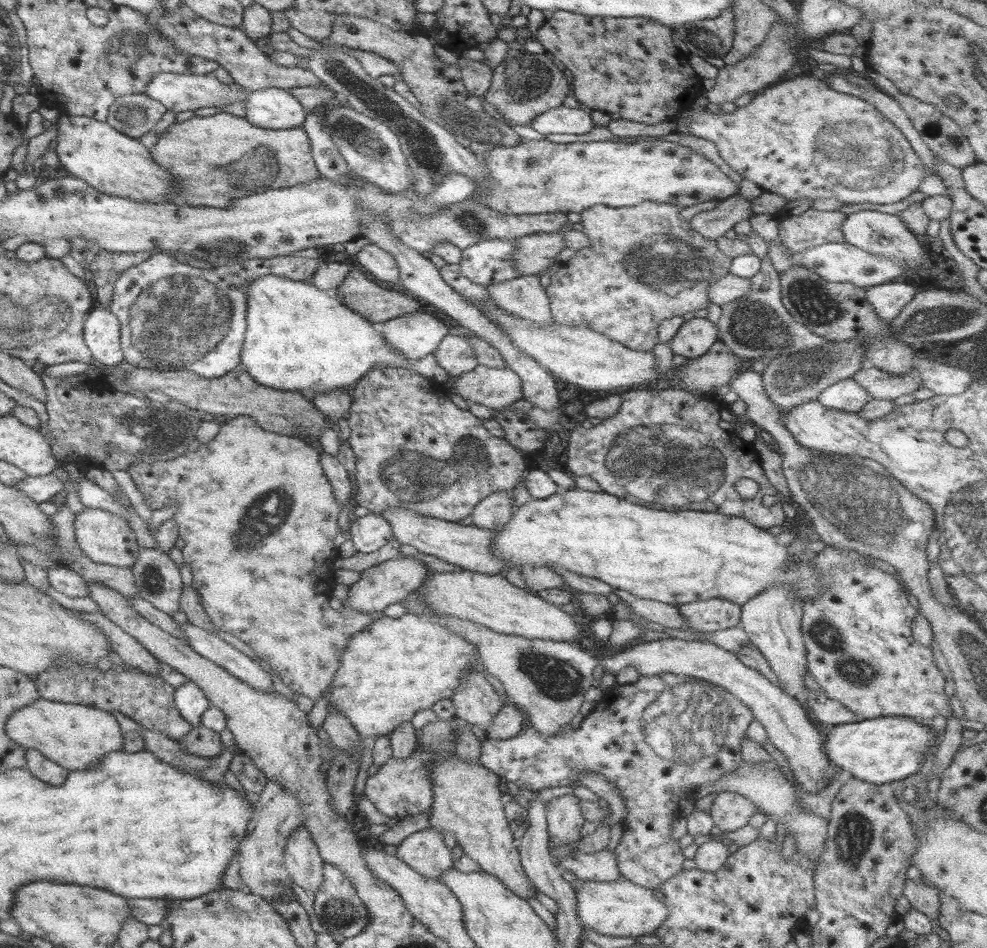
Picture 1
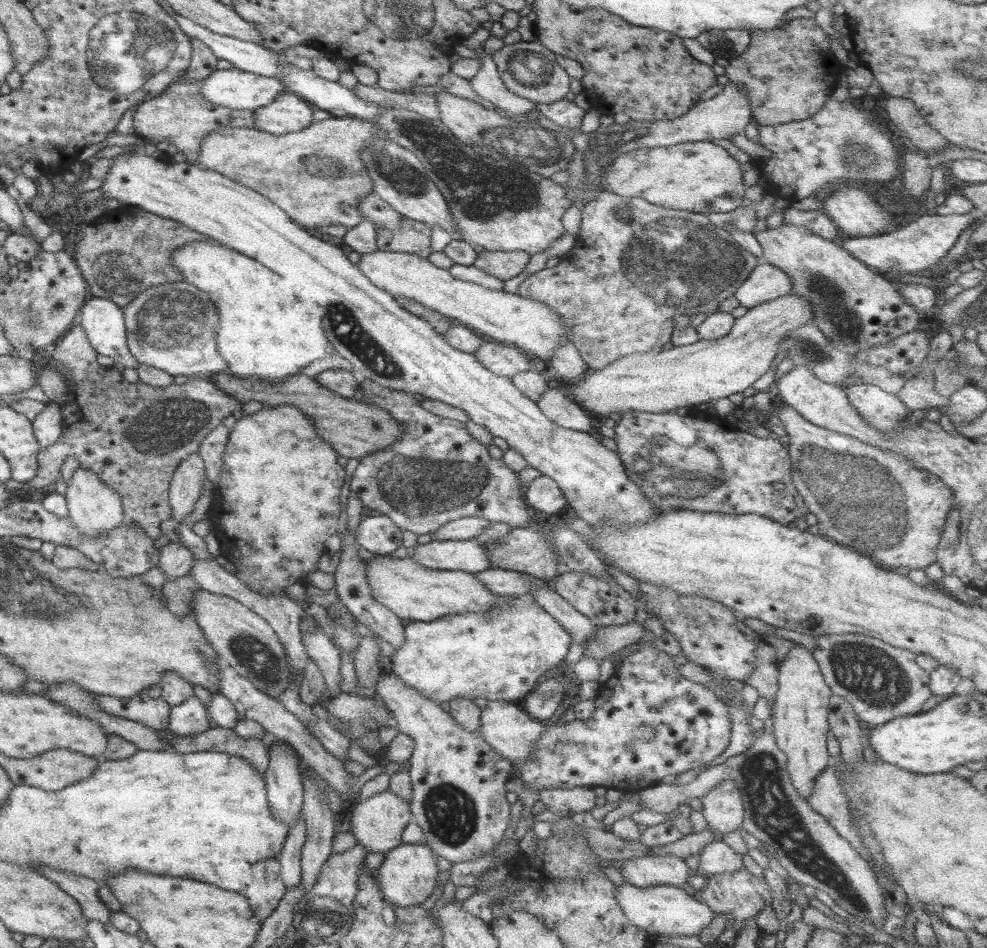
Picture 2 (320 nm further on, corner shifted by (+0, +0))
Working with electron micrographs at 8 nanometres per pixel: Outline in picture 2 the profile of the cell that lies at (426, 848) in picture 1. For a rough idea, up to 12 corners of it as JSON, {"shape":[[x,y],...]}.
{"shape":[[402,843],[375,870],[383,899],[416,906],[434,892],[436,855]]}

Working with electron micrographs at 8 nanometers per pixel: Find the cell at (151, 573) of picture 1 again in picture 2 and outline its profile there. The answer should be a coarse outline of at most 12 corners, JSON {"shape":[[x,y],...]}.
{"shape":[[170,542],[160,548],[157,566],[168,580],[191,572],[195,556]]}

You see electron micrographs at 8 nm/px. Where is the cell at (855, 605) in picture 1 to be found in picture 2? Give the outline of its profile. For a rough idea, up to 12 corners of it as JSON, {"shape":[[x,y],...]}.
{"shape":[[812,636],[830,690],[870,727],[934,696],[913,652]]}

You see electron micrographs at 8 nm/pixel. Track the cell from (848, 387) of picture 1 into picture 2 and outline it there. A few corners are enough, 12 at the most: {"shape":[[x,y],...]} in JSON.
{"shape":[[858,382],[844,392],[860,416],[882,432],[910,414],[884,389]]}

